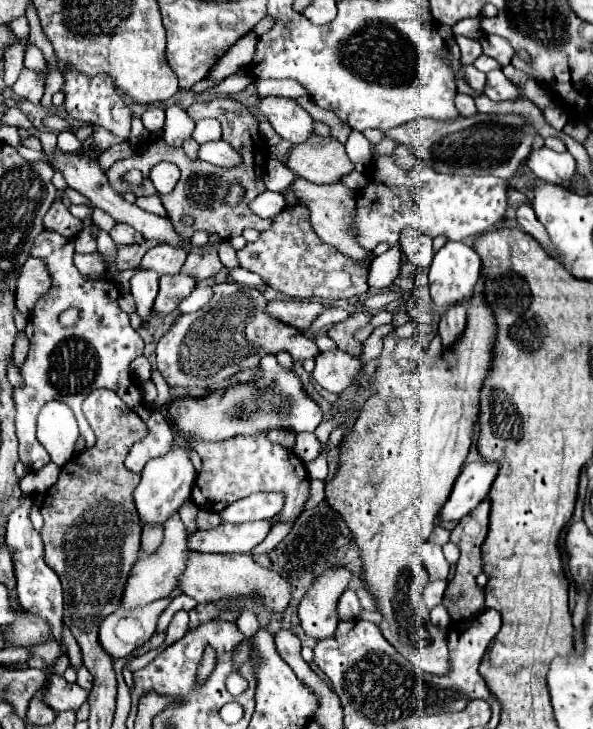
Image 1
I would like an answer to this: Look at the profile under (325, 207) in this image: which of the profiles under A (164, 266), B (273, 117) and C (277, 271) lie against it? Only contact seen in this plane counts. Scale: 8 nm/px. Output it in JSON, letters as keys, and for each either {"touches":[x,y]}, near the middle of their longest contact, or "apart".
{"A":"apart","B":"apart","C":{"touches":[330,243]}}

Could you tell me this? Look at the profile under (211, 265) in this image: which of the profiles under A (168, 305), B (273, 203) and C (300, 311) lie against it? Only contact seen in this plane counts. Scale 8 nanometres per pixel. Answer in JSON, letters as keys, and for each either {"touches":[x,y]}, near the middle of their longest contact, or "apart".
{"A":{"touches":[189,275]},"B":"apart","C":"apart"}

